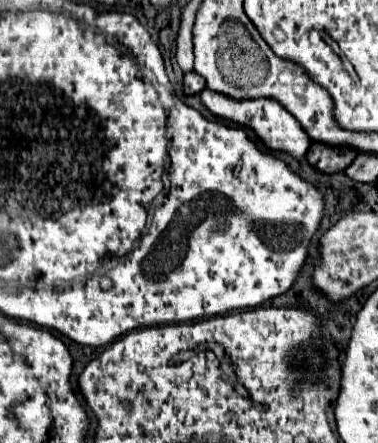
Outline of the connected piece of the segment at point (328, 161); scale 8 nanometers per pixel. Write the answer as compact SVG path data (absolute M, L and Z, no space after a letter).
M313 143L307 151L307 161L311 167L315 167L321 173L339 173L345 171L357 153L351 149L339 149L339 147L327 147L321 143Z

